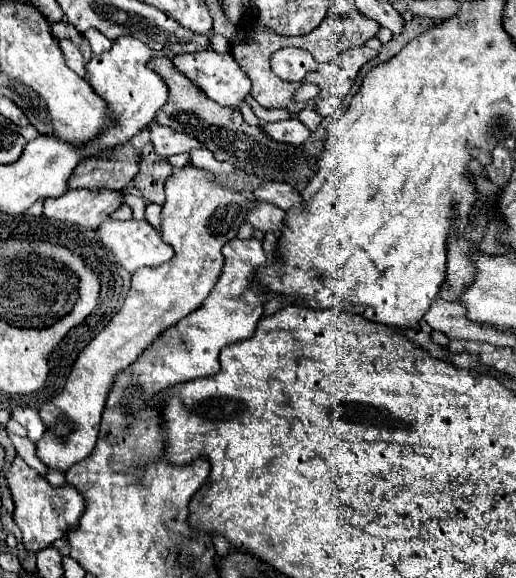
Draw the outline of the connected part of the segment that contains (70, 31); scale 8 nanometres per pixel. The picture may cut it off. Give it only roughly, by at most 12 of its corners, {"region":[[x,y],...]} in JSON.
{"region":[[68,22],[52,26],[56,38],[70,38],[80,48],[84,62],[92,56],[90,44]]}

